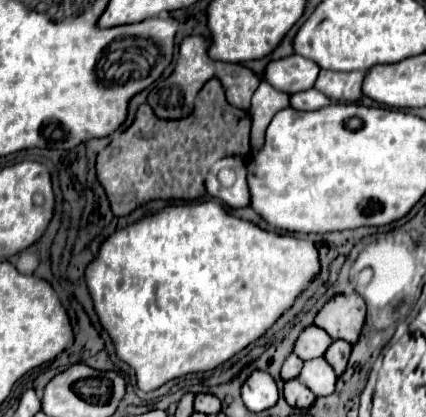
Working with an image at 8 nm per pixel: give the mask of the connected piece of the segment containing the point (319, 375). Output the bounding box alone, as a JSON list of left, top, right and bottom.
[298,359,338,397]

